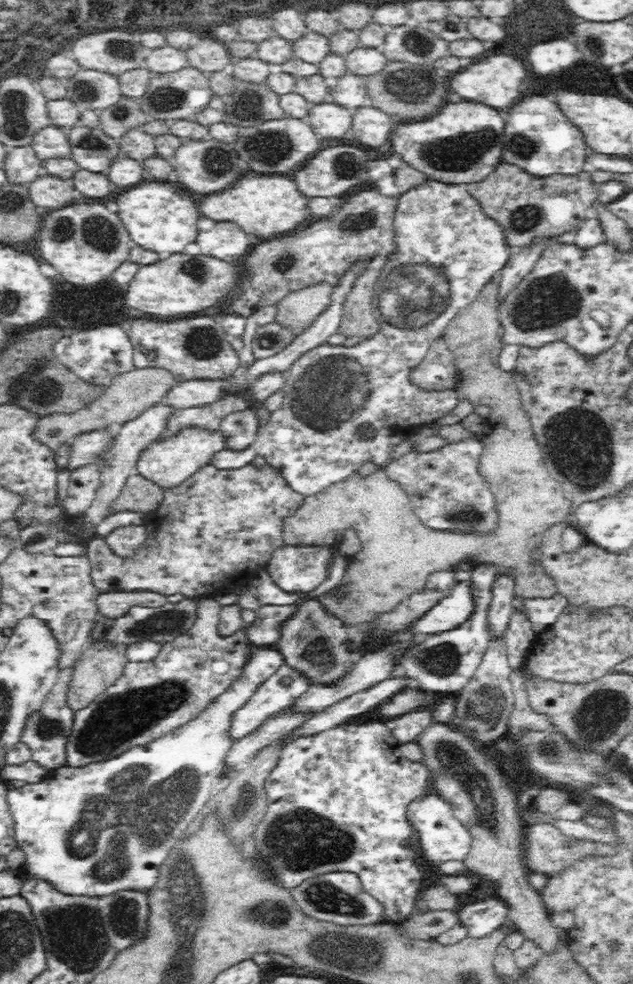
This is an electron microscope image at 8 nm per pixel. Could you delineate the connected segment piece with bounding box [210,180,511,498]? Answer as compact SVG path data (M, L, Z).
M429 180L426 184L418 188L399 194L398 199L399 207L397 208L397 215L395 218L398 243L397 257L390 259L386 263L382 262L380 258L375 257L365 266L367 268L385 267L386 275L383 277L382 274L382 278L380 278L381 293L377 307L382 317L380 330L377 331L376 334L364 339L360 344L356 344L356 346L347 347L344 345L329 345L326 343L310 352L306 352L304 356L301 356L288 372L282 374L284 377L284 386L281 390L283 393L283 405L270 415L268 422L266 422L261 429L261 433L257 435L254 444L250 445L242 452L224 449L214 454L210 460L210 466L214 469L235 470L236 468L241 468L247 463L250 463L257 455L261 455L270 465L274 465L276 469L280 469L280 473L284 475L284 479L288 480L288 485L290 485L296 493L302 494L305 498L308 496L313 497L322 490L344 484L344 482L348 481L348 478L357 475L358 469L364 466L366 462L372 462L373 465L379 466L381 470L384 470L397 458L397 456L394 455L394 450L396 450L394 446L400 444L400 442L404 440L404 436L414 436L424 425L432 424L439 418L446 416L458 404L459 400L454 390L426 390L421 386L416 386L415 382L411 382L411 374L415 372L415 368L426 358L428 349L432 346L432 343L440 338L440 334L436 334L436 332L444 332L444 330L448 328L450 321L461 310L464 310L476 300L476 297L483 288L486 287L486 284L491 282L492 276L507 265L511 251L508 250L506 243L504 243L504 235L502 235L502 229L500 229L498 223L484 215L482 209L480 209L480 205L472 199L465 185Z

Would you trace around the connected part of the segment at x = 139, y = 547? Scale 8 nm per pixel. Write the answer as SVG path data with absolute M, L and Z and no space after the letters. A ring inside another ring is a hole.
M132 526L132 528L118 528L116 532L104 538L112 553L120 559L133 559L144 550L148 544L148 534L146 528L142 526Z

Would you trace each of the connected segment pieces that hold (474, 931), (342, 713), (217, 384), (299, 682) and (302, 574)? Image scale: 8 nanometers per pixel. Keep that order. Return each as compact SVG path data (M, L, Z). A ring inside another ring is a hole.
M498 897L462 905L458 913L472 939L487 938L500 927L511 925L509 904Z
M390 677L366 690L339 700L336 704L323 709L318 714L309 716L300 726L296 726L294 730L284 735L280 748L291 745L292 742L302 741L304 738L315 737L317 734L346 724L354 716L370 712L374 706L382 704L386 698L404 690L406 683L408 683L408 679Z
M187 380L178 382L164 396L162 404L170 409L187 409L216 402L222 396L222 388L228 380Z
M281 666L274 674L270 674L262 684L258 684L254 694L246 700L244 706L236 708L230 714L230 726L226 728L226 737L231 744L246 738L252 734L257 728L260 728L268 718L277 713L282 713L295 698L302 696L308 688L308 681L296 671L292 671L290 667Z
M284 545L275 550L266 569L280 590L290 594L310 594L330 578L334 549L336 545Z

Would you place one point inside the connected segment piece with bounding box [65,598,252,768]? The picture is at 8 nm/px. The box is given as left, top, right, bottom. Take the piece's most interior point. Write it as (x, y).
(151, 699)

